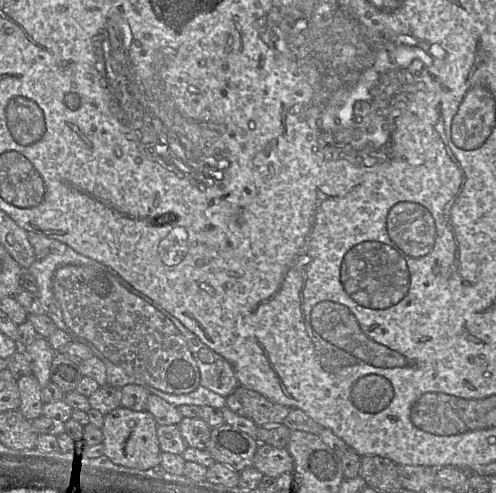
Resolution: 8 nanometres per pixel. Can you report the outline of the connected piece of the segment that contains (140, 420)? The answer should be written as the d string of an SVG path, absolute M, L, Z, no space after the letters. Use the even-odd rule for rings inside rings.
M119 406L104 416L101 428L105 453L112 462L126 467L149 469L161 463L161 453L157 437L158 424L147 410L133 411Z

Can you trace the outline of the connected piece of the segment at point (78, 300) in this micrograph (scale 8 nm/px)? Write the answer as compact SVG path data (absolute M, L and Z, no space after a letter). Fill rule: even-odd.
M62 266L54 273L52 287L67 327L127 374L170 394L188 394L200 385L198 366L182 334L168 318L124 287L107 268Z

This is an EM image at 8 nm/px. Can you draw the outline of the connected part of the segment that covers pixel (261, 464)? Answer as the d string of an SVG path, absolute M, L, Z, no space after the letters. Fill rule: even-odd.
M259 443L253 466L266 477L275 477L292 471L292 457L286 448Z

